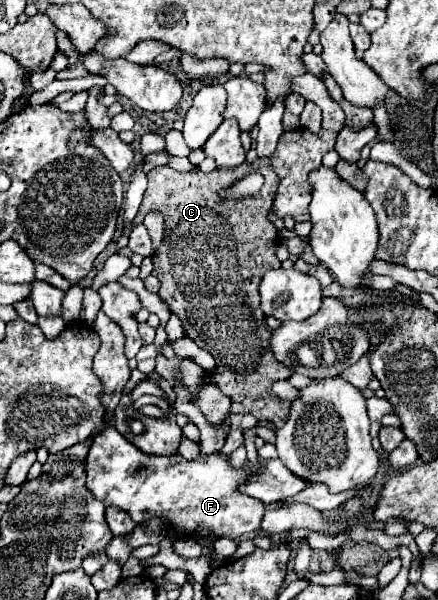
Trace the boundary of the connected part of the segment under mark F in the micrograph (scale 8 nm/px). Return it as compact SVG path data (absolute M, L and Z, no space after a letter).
M108 426L100 434L94 436L92 446L86 454L86 488L94 494L96 500L104 502L104 506L116 506L126 510L136 524L144 524L152 518L168 520L170 526L184 532L184 536L228 536L228 538L240 538L244 534L250 534L260 528L260 520L264 516L264 504L256 498L238 494L236 486L246 476L246 468L232 468L228 464L226 456L212 454L208 458L200 456L194 462L184 460L180 454L174 458L158 458L142 454L132 442L122 438L114 426Z

